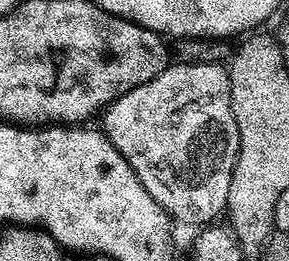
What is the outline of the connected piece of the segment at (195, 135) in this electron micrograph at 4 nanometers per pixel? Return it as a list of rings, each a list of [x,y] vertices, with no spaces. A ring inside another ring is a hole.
[[[172,62],[167,65],[165,70],[161,70],[161,74],[157,74],[149,82],[145,82],[125,94],[121,94],[116,100],[112,100],[103,109],[101,119],[103,119],[103,125],[101,125],[103,135],[109,142],[113,142],[113,146],[117,146],[117,150],[123,155],[125,162],[129,162],[129,166],[137,174],[141,186],[145,186],[145,190],[149,190],[149,194],[166,210],[168,216],[174,218],[178,223],[180,220],[183,224],[207,226],[216,221],[213,219],[217,216],[224,215],[229,198],[229,182],[233,182],[233,166],[237,162],[237,154],[239,153],[237,122],[233,118],[233,110],[231,109],[231,77],[224,65]]]

